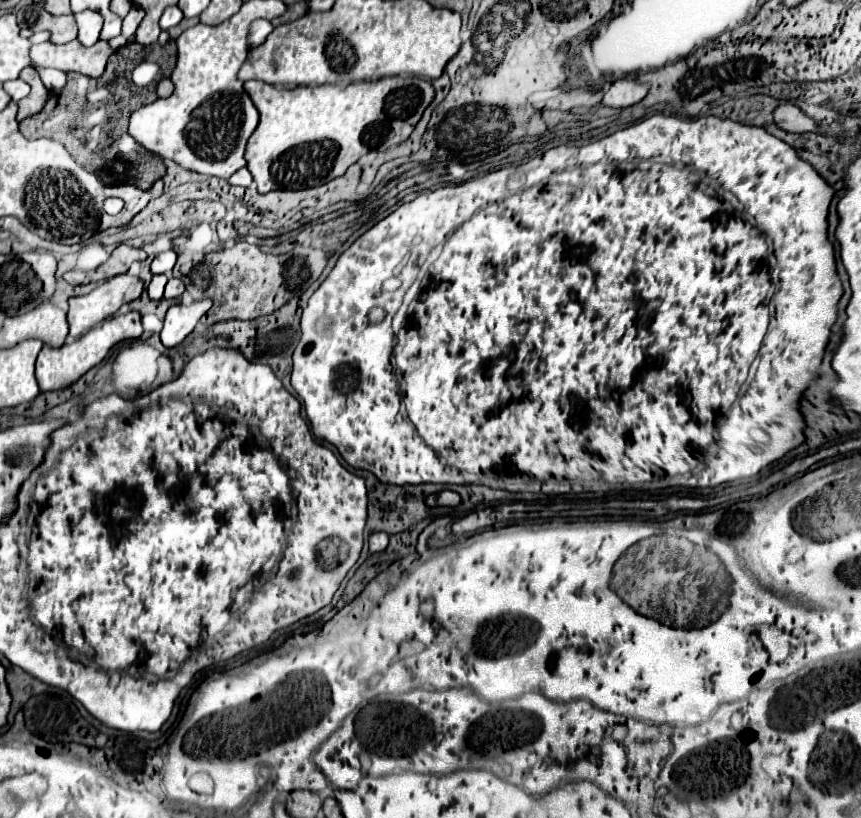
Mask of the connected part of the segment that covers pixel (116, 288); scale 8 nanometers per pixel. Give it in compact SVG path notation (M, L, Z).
M120 274L106 280L102 286L94 288L86 296L74 296L68 300L68 324L70 334L68 340L76 340L78 336L92 330L98 322L114 316L114 312L126 304L136 300L144 290L144 282L130 274Z

